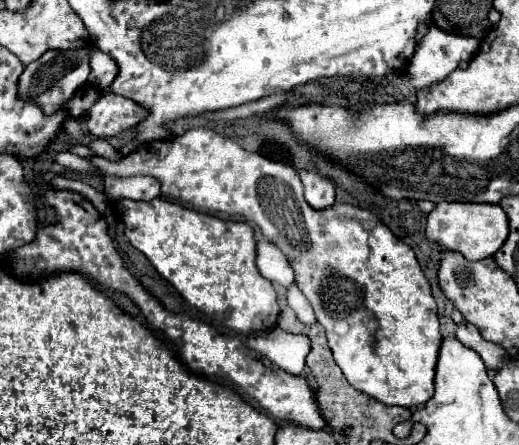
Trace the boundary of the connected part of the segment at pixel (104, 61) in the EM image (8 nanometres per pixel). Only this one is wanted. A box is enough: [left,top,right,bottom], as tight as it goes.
[88,50,118,88]

